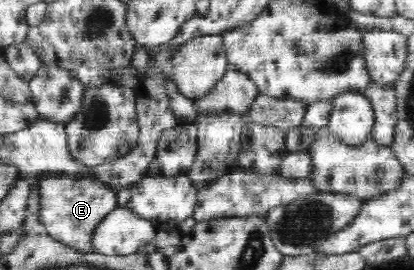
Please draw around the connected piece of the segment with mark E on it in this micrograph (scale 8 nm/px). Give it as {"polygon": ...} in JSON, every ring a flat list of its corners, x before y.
{"polygon":[[50,175,39,181,37,189,39,195,39,220,45,225,46,233,78,252,92,253,91,237,98,224,114,209,118,208,115,190,98,181,88,179,74,179,68,175]]}

